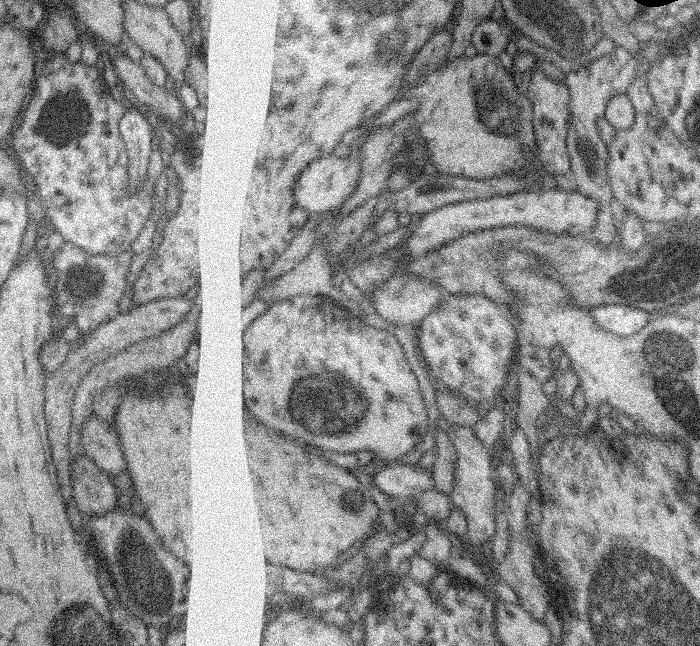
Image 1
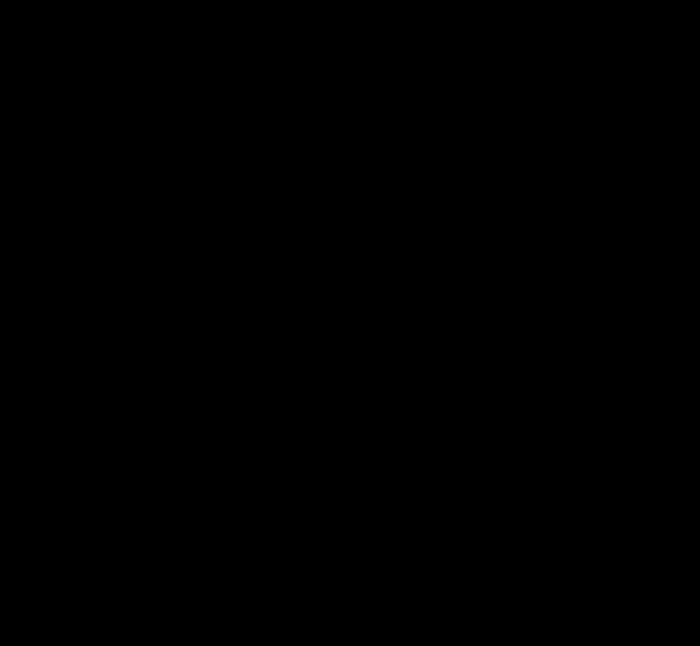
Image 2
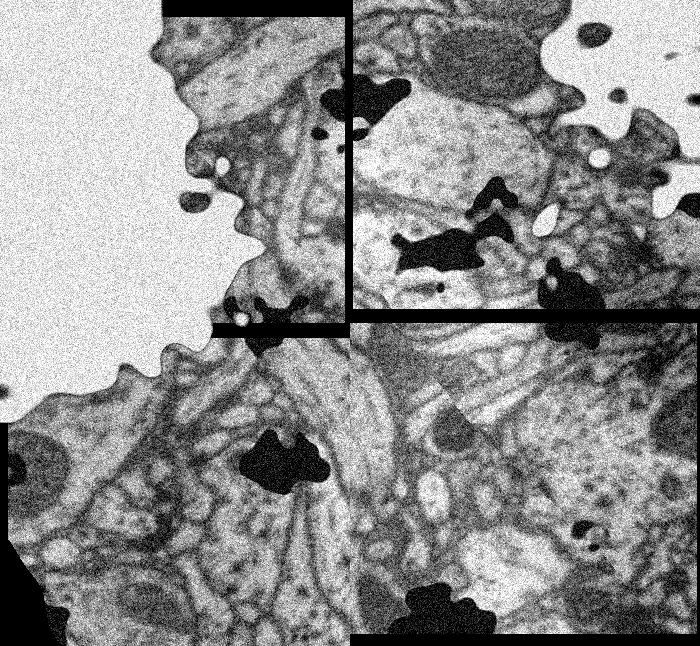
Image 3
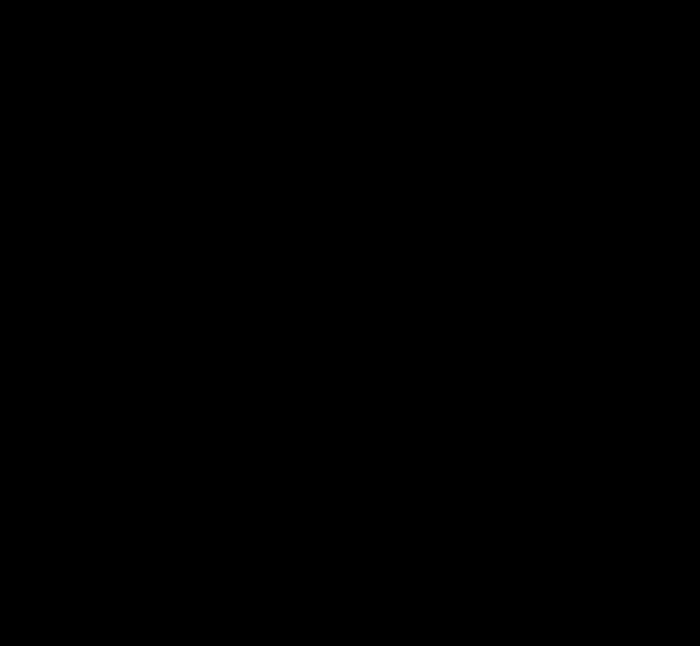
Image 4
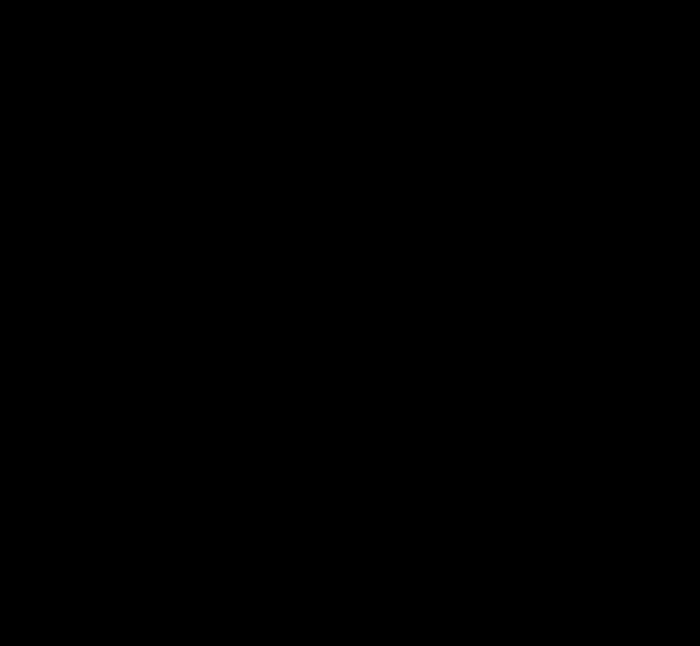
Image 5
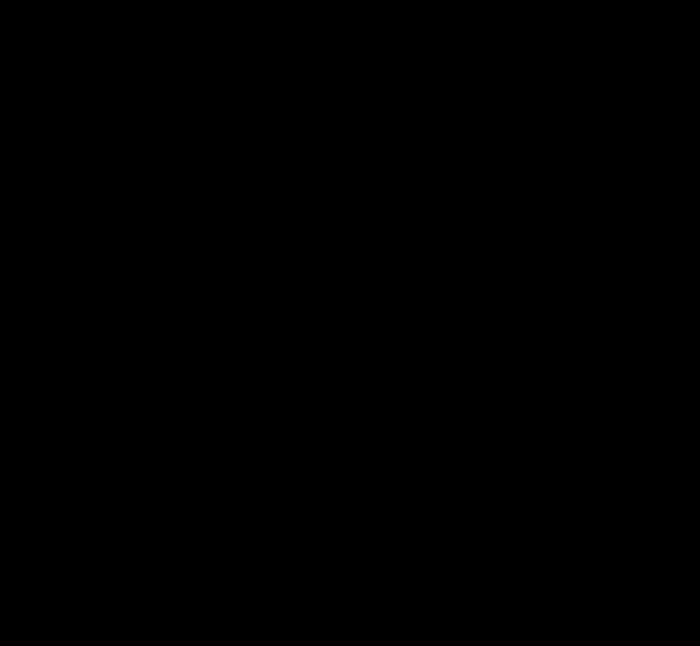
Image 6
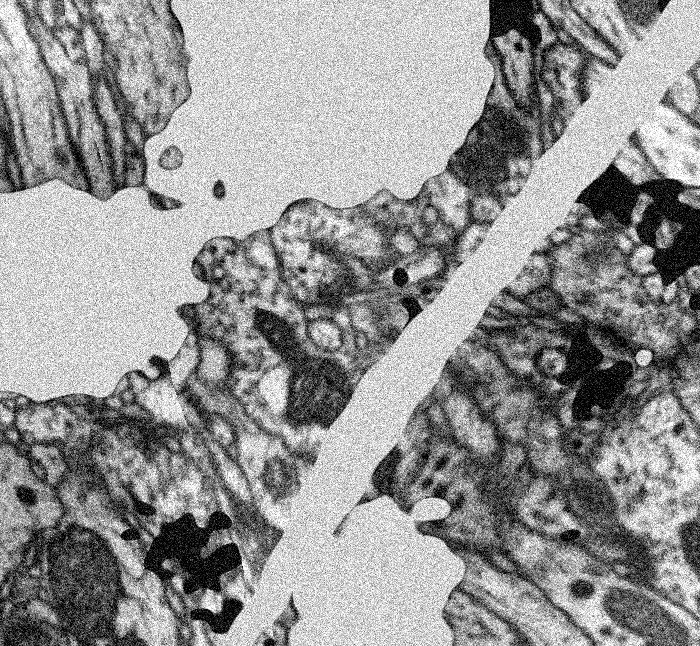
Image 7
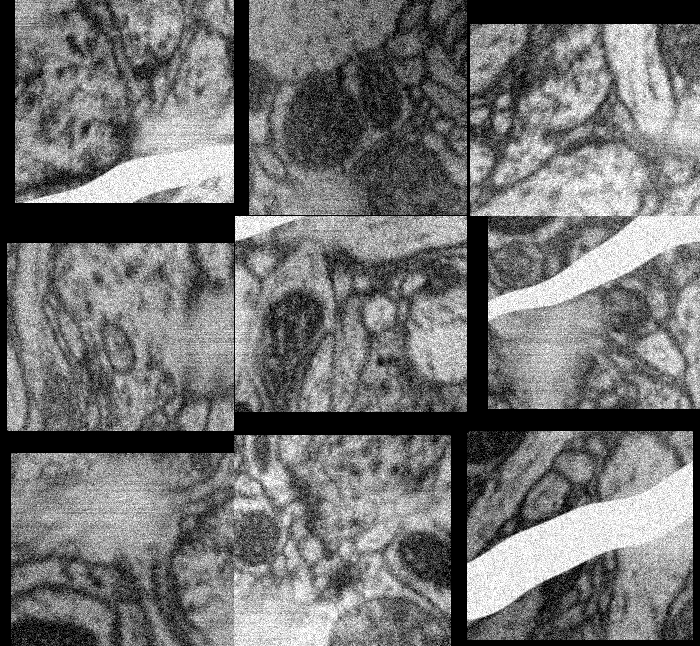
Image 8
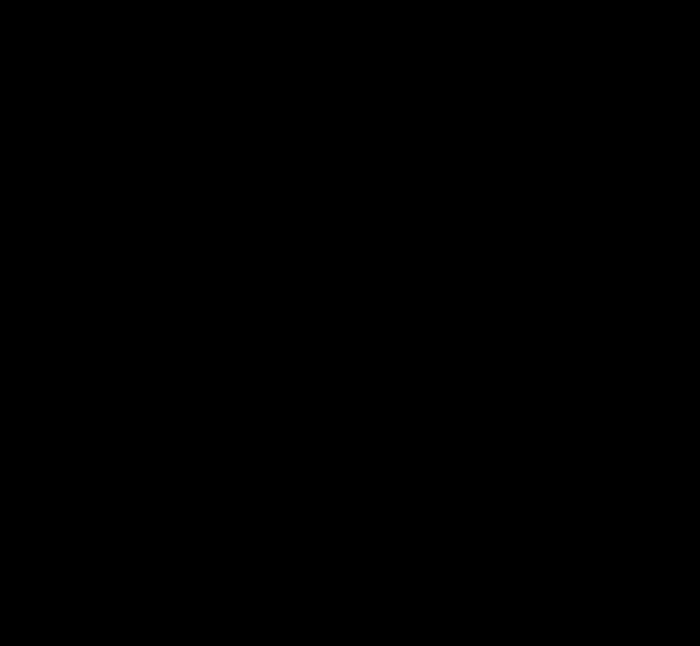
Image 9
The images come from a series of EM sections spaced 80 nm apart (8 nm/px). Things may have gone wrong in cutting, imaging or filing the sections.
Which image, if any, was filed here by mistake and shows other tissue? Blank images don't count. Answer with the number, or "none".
7

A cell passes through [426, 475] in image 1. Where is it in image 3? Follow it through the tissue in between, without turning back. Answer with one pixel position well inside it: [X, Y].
[517, 217]

